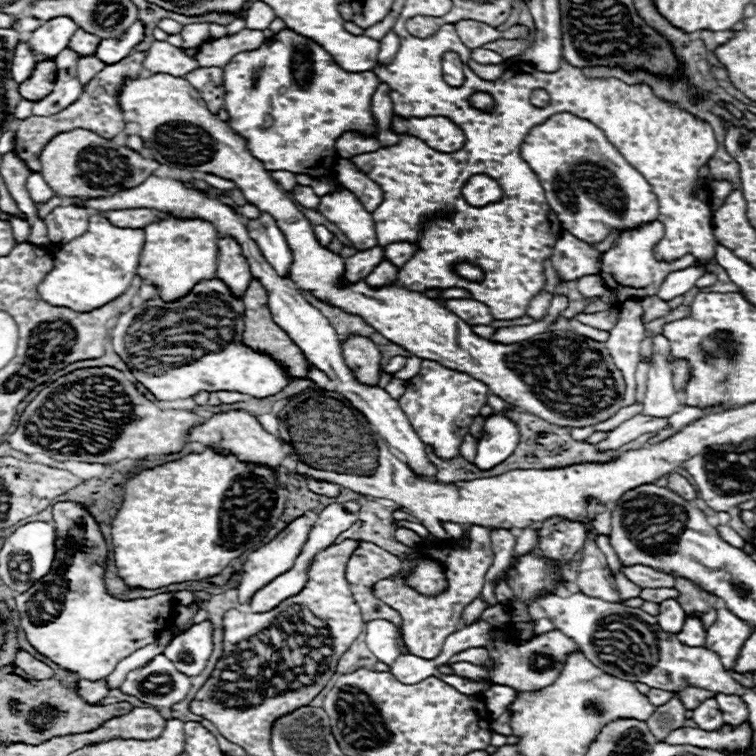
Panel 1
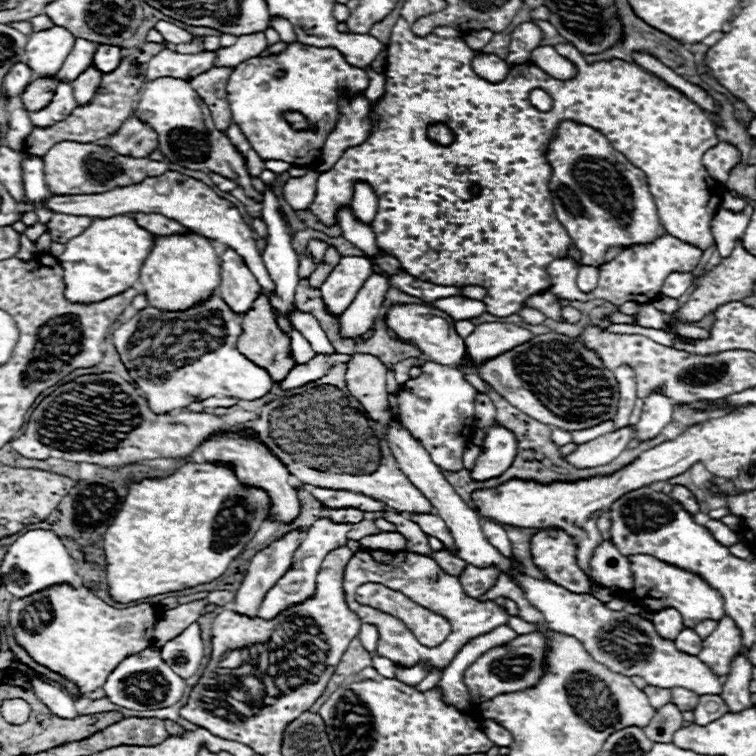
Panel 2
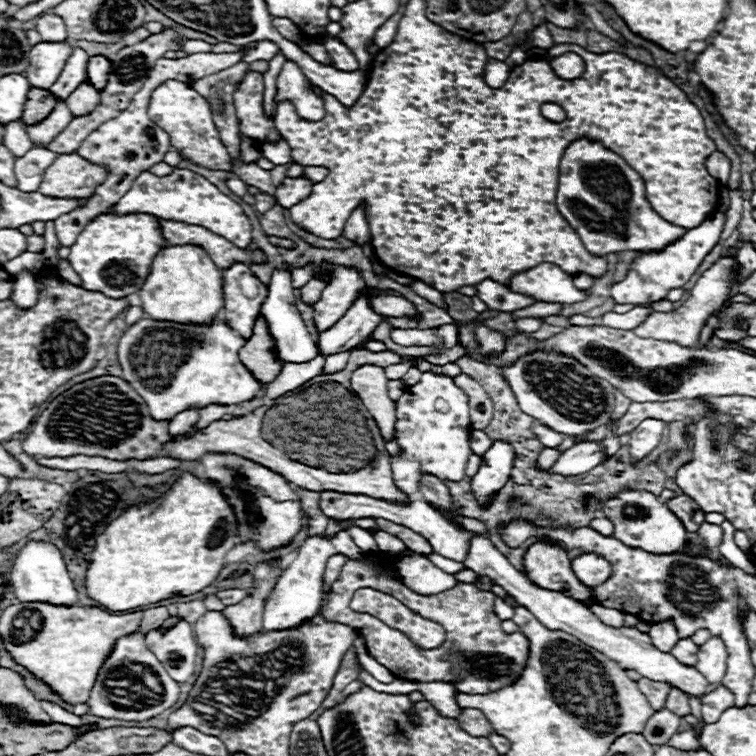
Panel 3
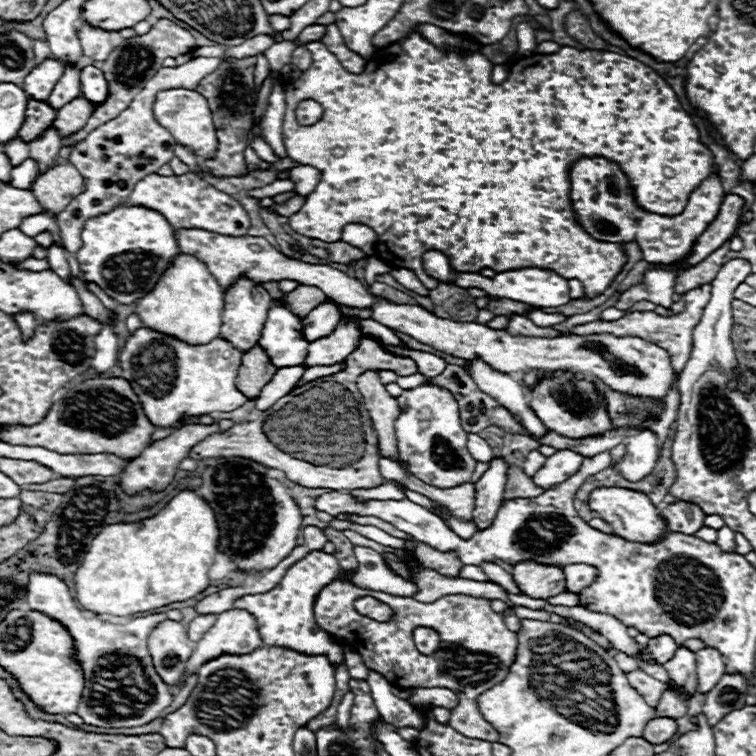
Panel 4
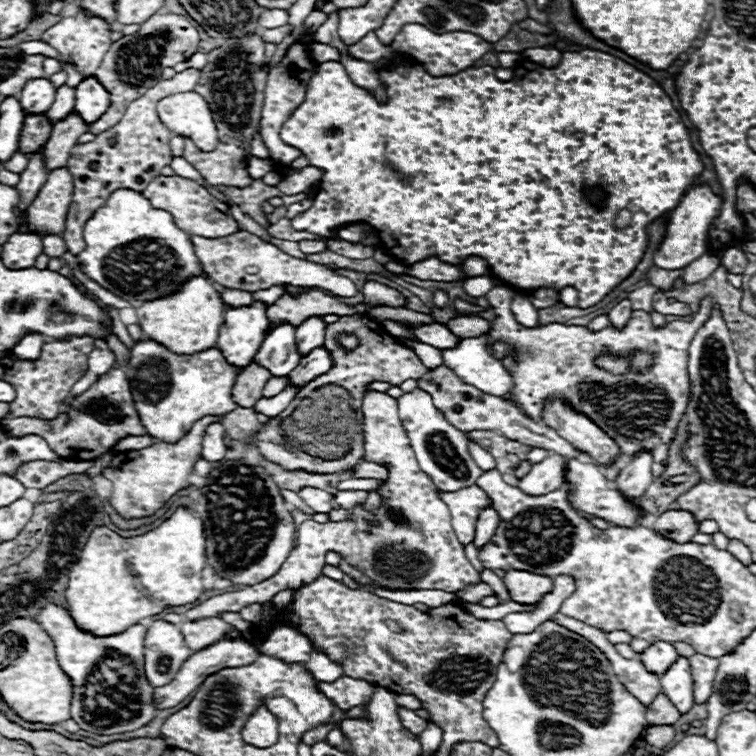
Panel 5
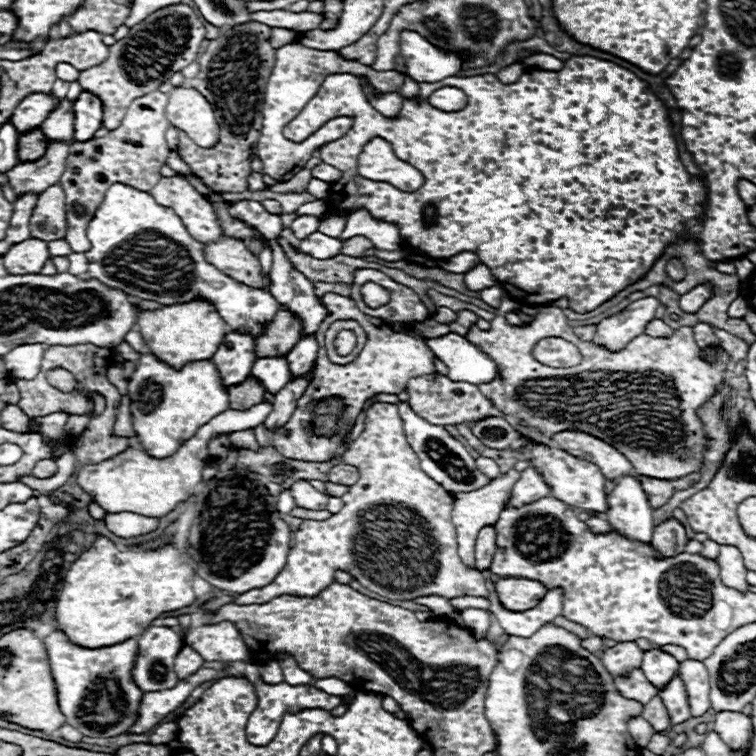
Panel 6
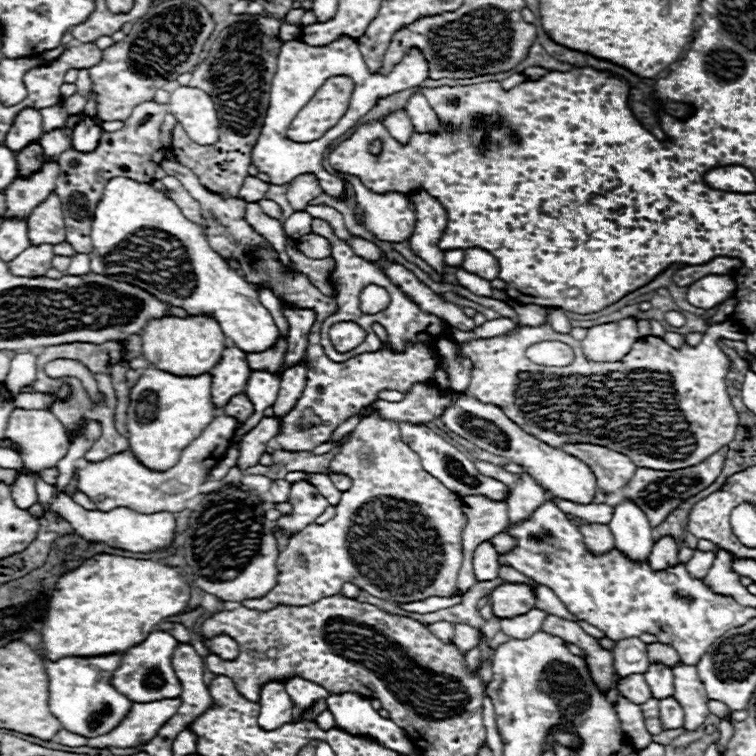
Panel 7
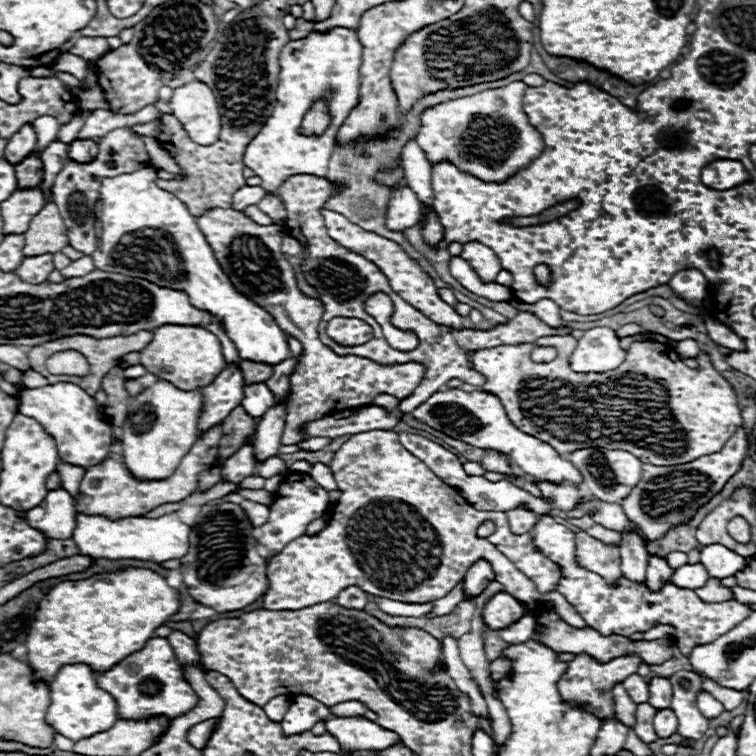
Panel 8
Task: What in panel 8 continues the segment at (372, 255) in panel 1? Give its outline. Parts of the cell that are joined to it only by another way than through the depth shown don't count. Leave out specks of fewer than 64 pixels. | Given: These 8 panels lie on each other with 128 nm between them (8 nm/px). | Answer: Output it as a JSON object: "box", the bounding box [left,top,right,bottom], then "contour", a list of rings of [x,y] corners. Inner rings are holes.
{"box":[254,404,286,464],"contour":[[[286,404],[272,406],[256,424],[254,456],[256,456],[258,464],[262,464],[266,458],[278,454],[280,436],[284,430],[284,420],[286,420]]]}

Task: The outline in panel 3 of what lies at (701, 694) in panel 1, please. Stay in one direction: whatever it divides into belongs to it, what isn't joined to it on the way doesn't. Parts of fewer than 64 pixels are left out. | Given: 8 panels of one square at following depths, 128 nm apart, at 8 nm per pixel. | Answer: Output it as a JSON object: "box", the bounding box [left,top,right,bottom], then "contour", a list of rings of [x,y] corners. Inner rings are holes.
{"box":[664,688,690,716],"contour":[[[672,688],[672,690],[668,692],[668,698],[666,698],[666,704],[664,704],[664,708],[668,708],[670,712],[674,712],[676,716],[686,716],[686,714],[690,714],[688,696],[686,696],[682,690],[678,690],[678,688]]]}

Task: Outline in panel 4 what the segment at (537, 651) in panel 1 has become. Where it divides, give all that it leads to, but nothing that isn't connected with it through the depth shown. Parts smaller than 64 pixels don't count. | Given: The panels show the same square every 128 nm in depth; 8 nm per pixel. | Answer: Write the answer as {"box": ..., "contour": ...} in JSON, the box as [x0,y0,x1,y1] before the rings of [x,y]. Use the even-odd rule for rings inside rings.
{"box":[314,580,518,742],"contour":[[[334,580],[326,584],[322,592],[318,592],[314,600],[314,620],[324,632],[334,636],[338,642],[354,648],[370,670],[382,674],[396,688],[420,688],[420,686],[450,688],[452,692],[462,694],[464,704],[456,704],[454,708],[450,708],[448,724],[468,738],[498,742],[498,732],[480,714],[476,698],[488,688],[492,688],[494,684],[504,680],[510,664],[514,662],[518,638],[516,638],[516,632],[510,632],[504,626],[504,618],[490,608],[490,600],[456,594],[456,596],[438,598],[432,604],[422,604],[414,598],[386,596],[382,592],[354,588],[350,582]],[[362,596],[374,596],[386,602],[394,612],[392,620],[378,622],[358,614],[352,602]],[[418,626],[428,626],[436,630],[440,636],[440,648],[434,654],[430,654],[430,658],[426,654],[420,654],[414,646],[414,630]],[[438,654],[450,656],[450,658],[442,658],[440,660],[442,664],[436,666]],[[428,670],[430,670],[430,676],[428,676]]]}

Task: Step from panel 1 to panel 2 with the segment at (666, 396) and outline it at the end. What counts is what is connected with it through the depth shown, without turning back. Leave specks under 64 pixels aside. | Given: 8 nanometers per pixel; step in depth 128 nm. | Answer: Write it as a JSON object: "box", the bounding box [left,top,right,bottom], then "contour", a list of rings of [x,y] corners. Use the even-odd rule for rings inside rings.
{"box":[636,394,674,440],"contour":[[[654,394],[644,400],[642,418],[636,424],[636,438],[650,440],[656,438],[664,426],[670,424],[674,412],[674,400],[666,400],[666,396]]]}

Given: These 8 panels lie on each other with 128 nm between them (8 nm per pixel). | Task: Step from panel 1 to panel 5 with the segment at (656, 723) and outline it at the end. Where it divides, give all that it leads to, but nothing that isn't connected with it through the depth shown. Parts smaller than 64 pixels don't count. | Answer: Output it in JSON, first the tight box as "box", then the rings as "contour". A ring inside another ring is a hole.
{"box":[644,726,674,748],"contour":[[[652,726],[644,740],[654,748],[666,748],[672,742],[672,738],[674,738],[672,726]]]}

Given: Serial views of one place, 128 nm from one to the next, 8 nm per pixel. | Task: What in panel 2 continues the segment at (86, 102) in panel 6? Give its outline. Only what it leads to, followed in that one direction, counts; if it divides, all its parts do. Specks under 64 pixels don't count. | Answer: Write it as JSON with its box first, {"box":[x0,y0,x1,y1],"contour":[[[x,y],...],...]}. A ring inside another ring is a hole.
{"box":[92,46,122,74],"contour":[[[100,46],[98,52],[94,54],[94,60],[92,60],[92,66],[98,68],[102,74],[108,74],[112,72],[116,66],[118,66],[118,60],[122,58],[122,50],[118,46]]]}

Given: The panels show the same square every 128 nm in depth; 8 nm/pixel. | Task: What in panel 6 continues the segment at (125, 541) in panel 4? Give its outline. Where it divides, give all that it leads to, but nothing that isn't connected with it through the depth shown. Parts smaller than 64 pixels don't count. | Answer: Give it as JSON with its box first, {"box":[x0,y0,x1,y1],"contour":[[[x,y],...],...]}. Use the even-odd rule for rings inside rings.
{"box":[56,538,196,648],"contour":[[[96,538],[92,548],[86,550],[72,564],[70,572],[64,578],[64,586],[56,602],[56,628],[62,630],[70,642],[82,648],[104,648],[120,644],[128,638],[140,636],[162,612],[172,612],[190,606],[196,600],[196,594],[192,590],[192,578],[192,566],[180,562],[180,552],[174,544],[166,544],[158,550],[120,552],[108,538]]]}

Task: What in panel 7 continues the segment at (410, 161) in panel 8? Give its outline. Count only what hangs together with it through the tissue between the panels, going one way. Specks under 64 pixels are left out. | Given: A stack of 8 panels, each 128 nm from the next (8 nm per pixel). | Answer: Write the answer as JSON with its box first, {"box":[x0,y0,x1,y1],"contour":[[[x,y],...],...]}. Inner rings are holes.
{"box":[384,112,446,276],"contour":[[[394,112],[394,114],[390,114],[390,116],[386,118],[384,126],[386,126],[386,130],[388,130],[398,142],[402,142],[402,144],[406,144],[406,142],[410,140],[410,136],[412,136],[412,122],[410,122],[410,118],[408,118],[404,112]],[[424,188],[416,190],[412,200],[416,206],[416,228],[410,236],[410,248],[440,276],[444,276],[444,250],[438,248],[438,242],[446,228],[446,212],[442,204]]]}

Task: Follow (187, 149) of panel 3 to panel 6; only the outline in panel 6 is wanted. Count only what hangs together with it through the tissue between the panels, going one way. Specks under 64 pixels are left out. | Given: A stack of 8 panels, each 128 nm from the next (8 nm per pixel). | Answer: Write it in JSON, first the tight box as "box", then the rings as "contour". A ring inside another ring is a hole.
{"box":[166,86,218,148],"contour":[[[180,86],[170,92],[166,118],[202,148],[210,148],[218,142],[218,124],[212,104],[194,88]]]}

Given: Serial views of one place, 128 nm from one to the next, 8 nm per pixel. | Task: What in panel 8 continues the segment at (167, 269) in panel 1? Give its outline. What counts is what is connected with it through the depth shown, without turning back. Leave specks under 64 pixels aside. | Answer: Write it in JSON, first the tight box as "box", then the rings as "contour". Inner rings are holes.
{"box":[140,326,226,390],"contour":[[[160,326],[154,330],[152,342],[140,352],[140,364],[160,380],[168,380],[180,390],[206,388],[226,366],[220,340],[200,326]]]}

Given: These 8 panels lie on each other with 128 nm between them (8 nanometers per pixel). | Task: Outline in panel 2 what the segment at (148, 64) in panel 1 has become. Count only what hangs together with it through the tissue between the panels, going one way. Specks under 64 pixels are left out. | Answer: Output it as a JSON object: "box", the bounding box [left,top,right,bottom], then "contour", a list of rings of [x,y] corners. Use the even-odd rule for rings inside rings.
{"box":[146,50,216,82],"contour":[[[162,50],[162,52],[158,52],[158,56],[154,56],[150,60],[150,66],[146,72],[146,82],[164,78],[164,76],[190,80],[190,78],[196,78],[196,76],[208,72],[214,66],[216,66],[216,52],[178,54],[178,52]]]}

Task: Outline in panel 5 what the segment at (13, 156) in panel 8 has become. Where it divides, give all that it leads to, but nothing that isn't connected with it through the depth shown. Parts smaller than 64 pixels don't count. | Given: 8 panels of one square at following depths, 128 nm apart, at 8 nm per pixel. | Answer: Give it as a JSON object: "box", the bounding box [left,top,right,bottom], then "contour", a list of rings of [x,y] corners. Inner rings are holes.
{"box":[18,80,56,114],"contour":[[[30,80],[26,88],[22,88],[18,100],[26,114],[44,114],[56,98],[56,88],[50,84],[50,80]]]}

